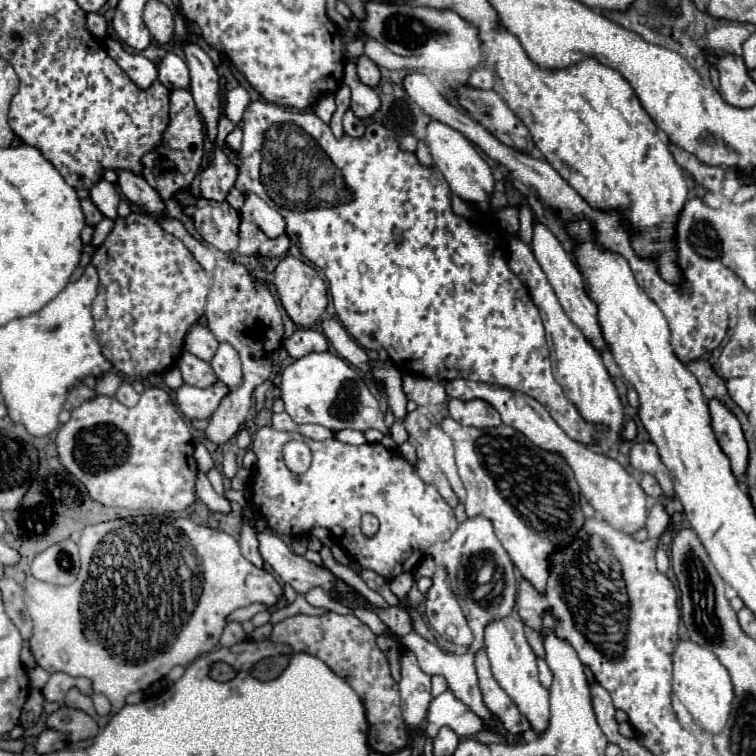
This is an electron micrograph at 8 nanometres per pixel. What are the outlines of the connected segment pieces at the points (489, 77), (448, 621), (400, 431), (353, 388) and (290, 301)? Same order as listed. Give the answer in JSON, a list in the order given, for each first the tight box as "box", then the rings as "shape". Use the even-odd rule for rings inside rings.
[{"box":[469,68,495,90],"shape":[[[479,68],[479,70],[475,70],[475,72],[471,74],[469,84],[475,86],[475,88],[491,90],[493,84],[495,84],[495,74],[493,74],[493,70],[489,70],[489,68]]]},{"box":[425,566,473,646],"shape":[[[439,566],[433,574],[433,586],[427,592],[425,602],[425,616],[429,618],[431,628],[445,640],[461,646],[469,646],[473,642],[473,634],[443,566]]]},{"box":[391,420,409,444],"shape":[[[397,420],[397,422],[391,426],[391,438],[393,438],[397,444],[403,444],[403,442],[409,440],[409,434],[407,434],[407,430],[405,430],[405,426],[403,426],[401,420]]]},{"box":[281,352,385,432],"shape":[[[311,352],[289,364],[281,374],[281,398],[285,402],[285,412],[295,424],[321,424],[331,432],[345,428],[359,432],[377,428],[385,432],[383,412],[379,410],[377,398],[363,378],[343,358],[331,352]]]},{"box":[273,254,327,326],"shape":[[[287,254],[285,258],[281,258],[281,262],[277,264],[275,272],[273,272],[273,284],[277,288],[279,300],[283,304],[283,308],[287,310],[289,318],[297,324],[297,326],[311,326],[313,322],[319,320],[319,316],[325,312],[327,308],[327,286],[321,280],[321,276],[317,274],[317,270],[305,262],[301,262],[299,258]]]}]

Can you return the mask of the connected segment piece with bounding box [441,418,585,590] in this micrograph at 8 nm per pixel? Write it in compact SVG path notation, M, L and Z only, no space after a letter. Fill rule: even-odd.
M445 418L441 422L441 428L445 434L451 436L455 444L455 460L459 468L459 476L463 480L463 486L467 490L465 500L465 514L467 518L473 518L475 514L489 518L495 528L495 536L501 540L505 550L509 552L513 564L519 568L519 572L537 588L545 590L547 582L547 558L569 544L575 536L575 532L583 526L585 518L581 514L581 492L573 478L571 468L559 454L551 454L547 450L535 448L535 444L525 438L521 432L513 430L511 426L497 426L497 428L467 428L455 422L453 418Z

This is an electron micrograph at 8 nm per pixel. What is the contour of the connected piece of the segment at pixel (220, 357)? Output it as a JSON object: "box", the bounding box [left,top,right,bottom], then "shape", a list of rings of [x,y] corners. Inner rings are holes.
{"box":[211,342,243,390],"shape":[[[227,342],[219,344],[217,354],[211,360],[211,368],[217,374],[217,378],[225,382],[231,390],[241,386],[241,378],[243,378],[241,360],[237,358],[237,352],[233,350],[233,346],[229,346]]]}

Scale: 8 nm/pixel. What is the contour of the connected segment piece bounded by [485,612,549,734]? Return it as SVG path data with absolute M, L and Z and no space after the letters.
M511 612L497 622L485 626L485 650L491 662L491 672L507 696L517 704L519 712L529 720L535 734L541 734L549 722L549 692L539 684L537 658L525 638L525 626L517 612Z

